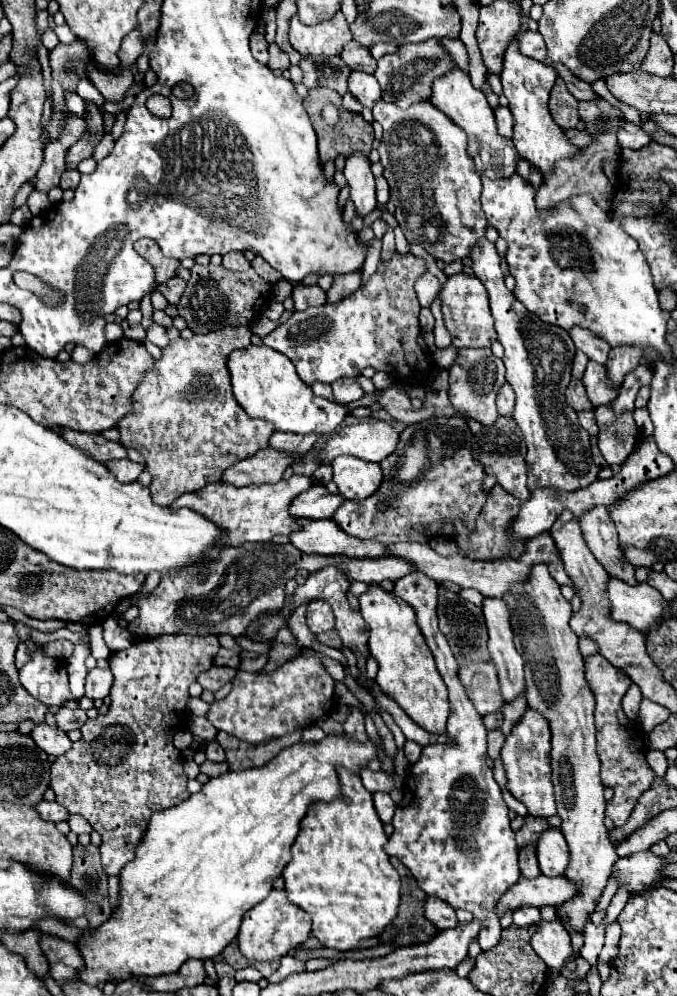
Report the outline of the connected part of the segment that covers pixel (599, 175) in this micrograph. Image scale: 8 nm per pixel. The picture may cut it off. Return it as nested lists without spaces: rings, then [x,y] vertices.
[[[598,96],[598,102],[594,102],[594,100],[592,102],[580,102],[578,104],[578,116],[580,116],[580,120],[584,120],[584,124],[586,124],[584,130],[590,134],[592,142],[586,148],[582,148],[580,154],[576,154],[574,158],[562,158],[562,160],[554,162],[554,174],[548,174],[542,180],[542,186],[538,188],[538,194],[536,194],[538,210],[556,206],[558,202],[562,202],[566,198],[572,198],[572,196],[578,196],[578,194],[588,194],[592,198],[598,198],[602,202],[602,208],[610,210],[612,186],[610,186],[608,178],[604,176],[602,164],[608,158],[620,158],[622,148],[618,146],[616,134],[624,124],[622,112],[616,106],[612,106],[610,102],[606,102],[604,98]]]

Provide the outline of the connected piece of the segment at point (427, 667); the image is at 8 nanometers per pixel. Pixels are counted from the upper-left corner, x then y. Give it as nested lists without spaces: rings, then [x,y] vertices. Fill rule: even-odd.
[[[370,584],[368,592],[360,596],[360,612],[370,628],[370,654],[380,664],[376,676],[380,690],[388,694],[420,728],[432,734],[446,734],[446,720],[450,716],[448,692],[416,624],[414,608],[392,592],[384,592],[378,584]]]

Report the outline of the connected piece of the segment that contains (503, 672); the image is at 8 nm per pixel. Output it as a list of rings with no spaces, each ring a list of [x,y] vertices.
[[[486,598],[482,610],[490,636],[488,652],[490,652],[490,660],[498,670],[500,692],[506,702],[512,702],[518,694],[526,692],[526,684],[524,684],[522,656],[516,652],[512,642],[508,606],[500,598]]]

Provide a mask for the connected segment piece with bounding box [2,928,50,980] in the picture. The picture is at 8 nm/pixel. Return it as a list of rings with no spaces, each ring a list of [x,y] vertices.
[[[34,928],[34,930],[24,930],[22,934],[4,934],[2,936],[2,944],[14,952],[14,954],[20,954],[28,968],[32,972],[36,972],[42,980],[44,980],[44,974],[50,970],[48,968],[48,962],[46,962],[46,956],[42,954],[40,950],[40,930]]]

